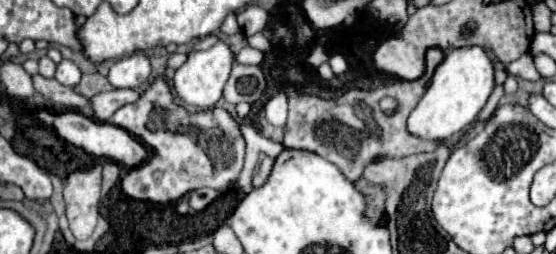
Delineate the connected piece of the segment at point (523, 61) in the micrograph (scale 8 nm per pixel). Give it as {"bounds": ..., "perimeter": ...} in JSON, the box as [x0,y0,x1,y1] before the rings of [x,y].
{"bounds":[504,51,540,81],"perimeter":[[[530,51],[524,53],[524,55],[520,55],[520,59],[512,61],[512,63],[506,65],[504,69],[506,69],[510,75],[520,75],[522,79],[528,79],[528,81],[538,81],[538,79],[540,79],[540,75],[538,75],[538,71],[536,71],[536,67],[534,67],[534,63],[532,63],[532,53],[530,53]]]}

